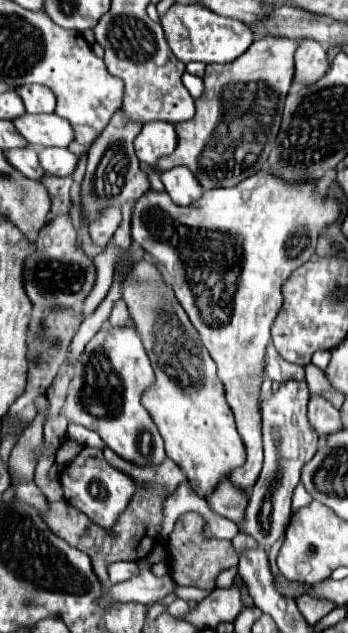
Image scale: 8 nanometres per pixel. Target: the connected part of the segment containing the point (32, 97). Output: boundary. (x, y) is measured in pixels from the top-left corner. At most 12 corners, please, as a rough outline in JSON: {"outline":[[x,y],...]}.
{"outline":[[22,85],[28,113],[54,113],[56,97],[44,85]]}

